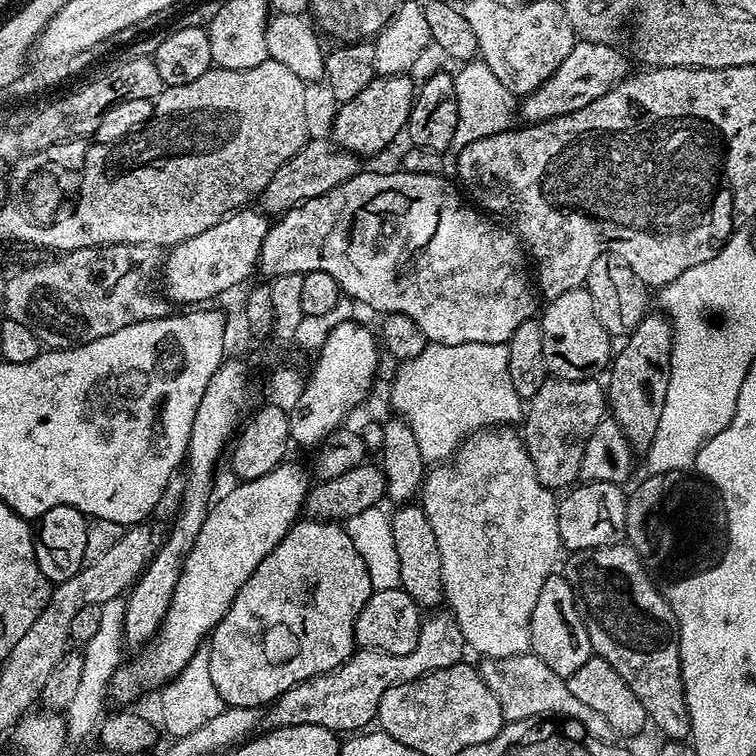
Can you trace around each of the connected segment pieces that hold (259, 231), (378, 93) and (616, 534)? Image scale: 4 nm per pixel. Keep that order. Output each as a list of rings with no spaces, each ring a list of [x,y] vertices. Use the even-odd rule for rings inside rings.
[[[245,206],[239,212],[232,212],[218,226],[210,226],[210,230],[202,230],[202,234],[194,234],[194,238],[186,238],[186,242],[175,244],[167,249],[162,260],[162,276],[164,272],[163,295],[176,306],[200,306],[212,302],[215,296],[236,288],[248,275],[257,271],[260,262],[262,242],[266,238],[270,220],[265,213],[252,206]]]
[[[411,75],[402,76],[377,76],[362,90],[362,94],[354,94],[354,98],[343,101],[332,120],[331,139],[338,149],[351,152],[357,158],[363,156],[376,156],[383,148],[388,148],[396,140],[396,135],[403,133],[408,127],[408,115],[412,109],[412,97],[414,95],[414,84],[412,88]]]
[[[590,480],[577,483],[571,490],[565,491],[563,496],[557,503],[556,513],[560,543],[568,552],[619,544],[625,539],[628,497],[621,485]]]

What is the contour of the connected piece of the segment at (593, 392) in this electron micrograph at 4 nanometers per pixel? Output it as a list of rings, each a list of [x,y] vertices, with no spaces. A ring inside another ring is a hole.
[[[546,378],[542,386],[538,386],[538,394],[527,401],[522,416],[522,439],[542,486],[553,490],[568,490],[580,480],[582,450],[590,434],[594,434],[594,426],[598,426],[598,422],[606,416],[606,388],[598,381],[596,378]]]

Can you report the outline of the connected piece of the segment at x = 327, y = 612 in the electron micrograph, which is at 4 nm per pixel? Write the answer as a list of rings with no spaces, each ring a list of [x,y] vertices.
[[[311,518],[301,519],[293,524],[292,529],[278,542],[278,546],[274,546],[274,550],[270,550],[270,554],[266,554],[266,558],[262,558],[262,562],[258,562],[258,570],[254,570],[254,574],[250,578],[246,578],[246,582],[242,586],[242,590],[238,590],[230,610],[226,610],[222,622],[218,622],[212,629],[212,635],[207,641],[206,649],[209,652],[211,681],[214,682],[215,689],[218,690],[225,705],[229,708],[263,709],[265,706],[271,705],[273,700],[277,700],[283,692],[293,688],[294,685],[301,684],[302,681],[309,680],[310,677],[317,676],[320,672],[329,672],[342,666],[342,662],[350,659],[357,647],[356,620],[359,618],[361,610],[364,609],[366,601],[372,597],[373,591],[370,574],[366,574],[366,562],[362,562],[362,554],[358,554],[358,550],[354,550],[354,542],[350,538],[347,527],[336,522]]]

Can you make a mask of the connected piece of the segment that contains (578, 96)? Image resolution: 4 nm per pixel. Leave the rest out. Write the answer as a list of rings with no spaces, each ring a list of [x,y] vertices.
[[[577,39],[570,54],[566,54],[562,60],[562,66],[558,66],[558,70],[554,70],[554,74],[550,74],[550,78],[538,86],[538,90],[519,101],[519,115],[524,115],[528,124],[541,124],[543,120],[553,120],[555,116],[568,116],[582,110],[582,106],[590,106],[594,98],[602,98],[602,94],[606,94],[615,84],[621,84],[629,75],[628,64],[629,57],[616,48]]]

